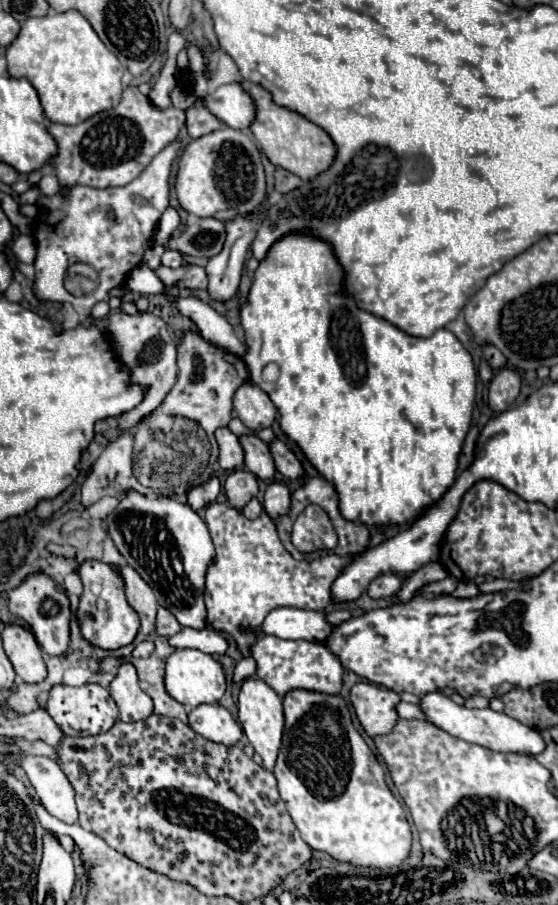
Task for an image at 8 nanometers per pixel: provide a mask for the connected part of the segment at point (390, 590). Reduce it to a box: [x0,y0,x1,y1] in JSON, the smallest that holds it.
[368,573,402,599]

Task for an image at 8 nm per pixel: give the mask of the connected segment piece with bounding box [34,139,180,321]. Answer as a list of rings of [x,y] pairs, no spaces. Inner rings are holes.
[[[174,139],[164,151],[160,151],[160,155],[156,155],[156,159],[152,159],[152,163],[148,163],[148,167],[140,173],[140,179],[134,179],[132,183],[124,185],[124,187],[110,187],[110,189],[92,189],[92,187],[72,187],[70,189],[70,197],[64,199],[62,193],[56,193],[54,197],[46,197],[42,195],[42,199],[38,201],[38,221],[34,225],[34,237],[38,243],[38,257],[34,261],[36,267],[36,285],[34,285],[34,293],[40,299],[54,299],[58,303],[70,301],[76,309],[76,313],[80,315],[80,321],[90,319],[90,311],[98,301],[108,301],[108,291],[112,287],[118,287],[126,281],[126,273],[130,273],[136,265],[140,265],[142,261],[142,253],[152,245],[152,233],[156,233],[156,225],[160,215],[164,213],[164,209],[168,207],[168,179],[170,179],[170,171],[172,171],[172,161],[178,157],[180,153],[180,141]],[[108,211],[112,211],[116,215],[116,221],[108,219]],[[74,263],[86,263],[90,267],[94,267],[98,271],[100,283],[96,287],[94,293],[86,295],[86,297],[74,297],[64,289],[64,273],[70,265]]]

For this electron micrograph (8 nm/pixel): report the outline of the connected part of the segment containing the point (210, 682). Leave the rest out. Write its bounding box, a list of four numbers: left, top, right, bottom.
[166,649,226,707]

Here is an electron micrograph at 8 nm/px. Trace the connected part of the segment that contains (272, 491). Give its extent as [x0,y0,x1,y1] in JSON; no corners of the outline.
[264,483,290,521]

